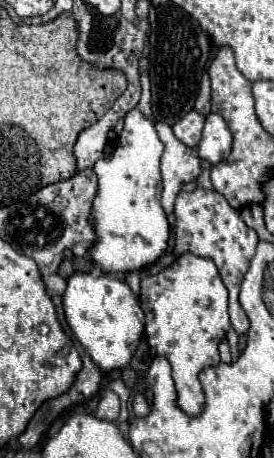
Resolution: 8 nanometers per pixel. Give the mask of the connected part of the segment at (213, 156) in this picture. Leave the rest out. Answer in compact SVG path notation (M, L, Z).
M211 113L205 119L205 129L203 129L203 139L199 143L197 155L205 161L209 161L211 165L223 161L229 151L231 151L231 133L229 127L225 123L225 119L219 113Z

